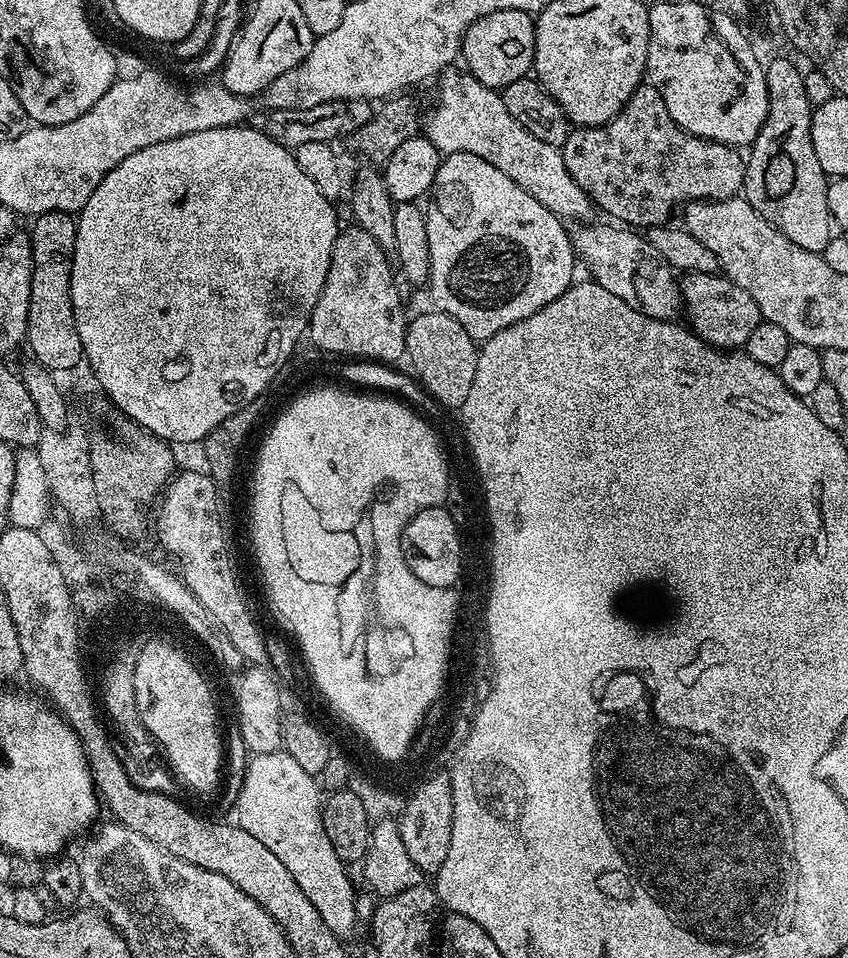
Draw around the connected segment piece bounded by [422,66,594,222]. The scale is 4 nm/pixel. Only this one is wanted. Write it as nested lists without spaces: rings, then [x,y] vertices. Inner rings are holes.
[[[449,66],[444,69],[443,72],[439,73],[438,81],[440,80],[440,105],[437,106],[436,109],[433,110],[432,113],[427,113],[426,119],[422,124],[422,132],[423,135],[427,136],[430,142],[434,142],[434,146],[441,152],[441,154],[447,154],[449,152],[465,152],[466,154],[478,154],[478,158],[486,158],[486,162],[490,162],[490,166],[497,166],[498,170],[502,172],[502,174],[506,174],[508,178],[513,179],[514,182],[518,184],[518,186],[522,187],[532,198],[537,198],[538,202],[545,206],[546,209],[550,210],[551,213],[554,213],[560,219],[571,222],[571,220],[580,220],[576,222],[584,222],[587,221],[591,216],[591,212],[594,212],[594,205],[592,200],[588,195],[578,186],[577,183],[574,182],[573,178],[571,178],[569,171],[566,170],[566,164],[564,160],[563,153],[552,146],[549,143],[542,142],[540,138],[536,138],[528,130],[526,130],[520,123],[514,121],[514,118],[511,117],[510,112],[506,110],[505,102],[503,100],[503,95],[494,88],[487,88],[485,84],[482,82],[478,82],[473,78],[473,76],[467,72],[466,70],[461,70],[460,72],[456,69],[456,66]]]

